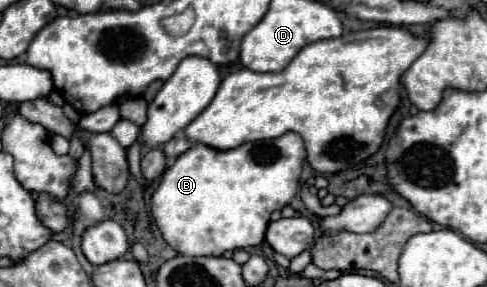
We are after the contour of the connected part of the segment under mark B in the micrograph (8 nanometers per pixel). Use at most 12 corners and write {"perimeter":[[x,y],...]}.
{"perimeter":[[303,138],[195,144],[151,198],[181,256],[259,246]]}

